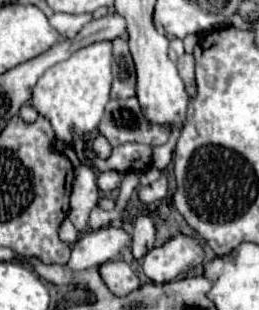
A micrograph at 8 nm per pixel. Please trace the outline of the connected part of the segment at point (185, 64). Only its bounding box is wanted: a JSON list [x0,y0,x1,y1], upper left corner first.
[178,53,196,99]

